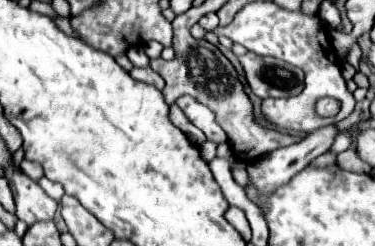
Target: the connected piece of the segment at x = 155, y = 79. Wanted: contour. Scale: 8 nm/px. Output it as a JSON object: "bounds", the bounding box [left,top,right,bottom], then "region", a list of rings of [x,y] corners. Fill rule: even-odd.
{"bounds":[129,66,163,90],"region":[[[149,66],[147,68],[133,68],[131,72],[129,72],[135,80],[141,80],[141,82],[147,82],[147,84],[153,84],[155,88],[159,88],[159,90],[163,90],[163,78],[155,72],[155,70],[151,70]]]}

